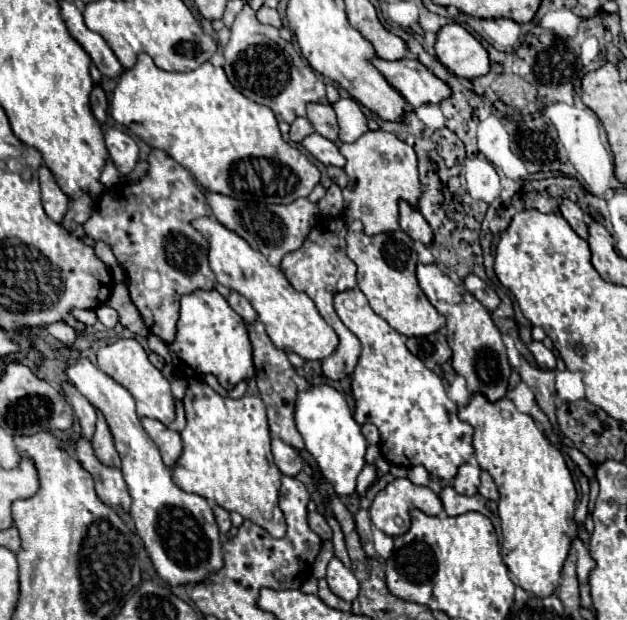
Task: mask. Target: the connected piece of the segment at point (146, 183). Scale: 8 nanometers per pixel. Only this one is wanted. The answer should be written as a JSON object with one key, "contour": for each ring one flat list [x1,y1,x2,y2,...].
{"contour":[[152,150,146,176,136,184,118,184,110,188,84,222,84,230,92,240,102,240,112,248,126,272,130,298,144,324,166,344,170,344,176,334,180,296,198,288,214,288,216,276,206,256,208,242,190,224,200,216,212,216,212,210,196,178,162,150]]}

